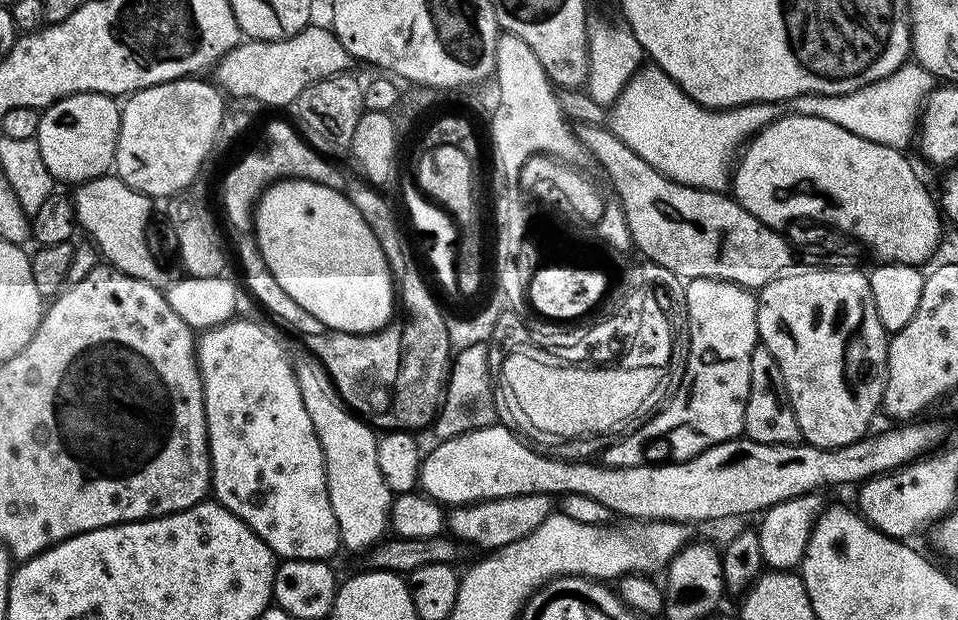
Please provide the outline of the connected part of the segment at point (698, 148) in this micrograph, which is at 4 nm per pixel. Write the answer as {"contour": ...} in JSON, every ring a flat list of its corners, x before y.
{"contour":[[641,66,611,106,610,127,615,136,620,136,622,142,638,154,638,158,650,162,650,166,663,176,686,186,724,192,730,184,730,165,742,145,777,116,778,108,774,104,704,108,685,94,662,69]]}

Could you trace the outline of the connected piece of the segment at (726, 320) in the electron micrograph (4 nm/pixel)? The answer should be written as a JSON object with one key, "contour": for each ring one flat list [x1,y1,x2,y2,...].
{"contour":[[718,278,689,280,684,284,684,292,689,314,690,346,680,385,664,407,640,429,603,450,603,463,607,467,629,468,649,462,689,460,710,446,737,439,744,431,746,398,750,394,750,358,758,347,756,296,747,288]]}

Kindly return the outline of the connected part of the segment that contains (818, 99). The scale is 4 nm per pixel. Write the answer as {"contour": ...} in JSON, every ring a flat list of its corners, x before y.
{"contour":[[909,62,894,70,894,74,845,96,798,96,794,107,801,116,826,118,826,122,850,130,850,134,904,150,917,135,922,109,933,87,934,77,919,64]]}

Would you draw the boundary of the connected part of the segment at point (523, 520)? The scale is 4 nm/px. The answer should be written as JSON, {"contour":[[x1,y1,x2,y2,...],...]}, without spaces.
{"contour":[[541,492,480,500,477,504,461,504,453,507,447,513,446,528,457,541,465,545,468,543,476,548,488,548,484,550,499,550,510,546,510,542,518,542,526,538,526,534,538,530,538,526,542,526,542,522,546,522,546,518,553,515,553,512,553,497,543,496]]}

